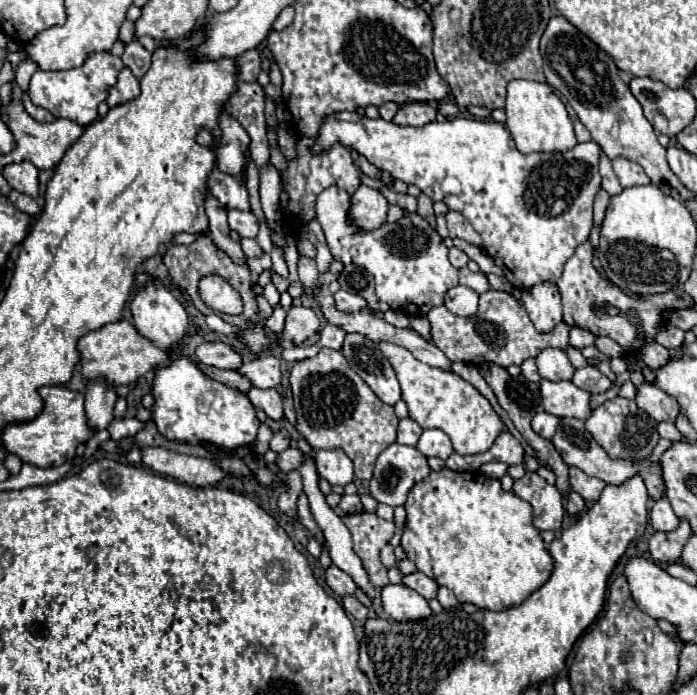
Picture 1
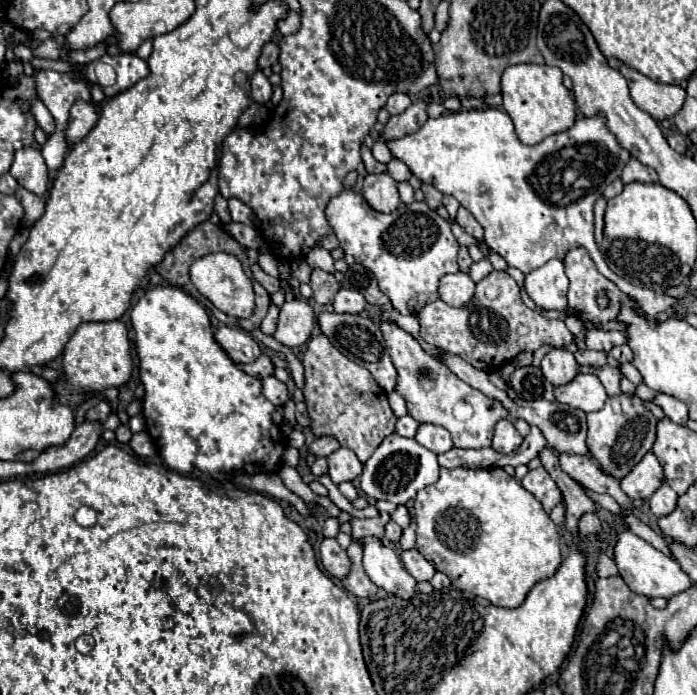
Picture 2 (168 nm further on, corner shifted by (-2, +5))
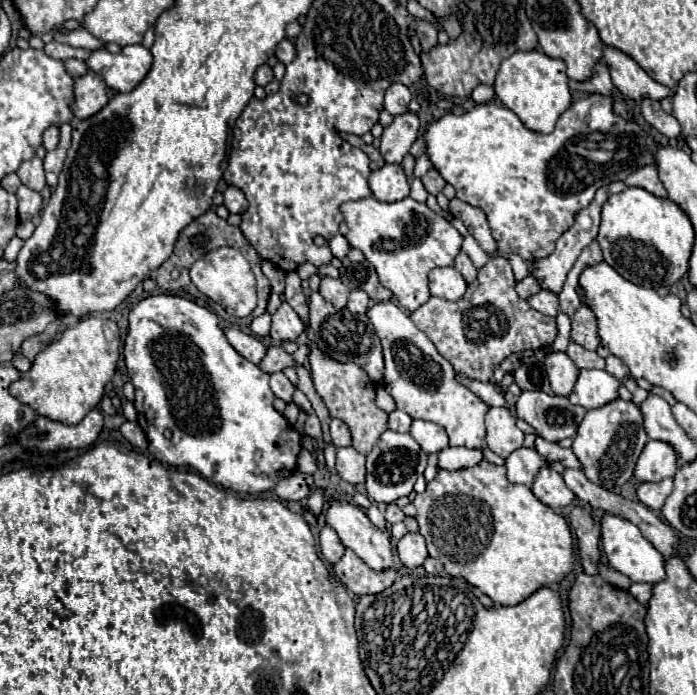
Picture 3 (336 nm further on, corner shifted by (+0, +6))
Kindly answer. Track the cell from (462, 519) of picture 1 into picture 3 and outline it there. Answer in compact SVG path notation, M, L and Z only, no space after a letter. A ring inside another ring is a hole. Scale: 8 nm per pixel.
M481 460L473 468L463 468L455 472L439 470L437 476L427 484L427 490L415 496L413 504L417 508L415 520L419 522L419 532L427 540L429 556L443 562L449 576L463 576L469 584L479 588L501 606L515 606L523 602L537 588L551 586L553 582L563 580L573 568L573 536L569 524L563 516L539 502L529 486L511 484L507 480L505 466ZM481 508L489 508L491 512L491 534L487 536L485 544L477 534Z

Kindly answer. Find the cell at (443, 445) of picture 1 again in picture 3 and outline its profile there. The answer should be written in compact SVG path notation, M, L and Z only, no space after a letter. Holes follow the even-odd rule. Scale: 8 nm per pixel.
M413 420L409 434L419 442L419 446L427 454L435 454L435 452L439 452L439 450L449 446L449 438L447 438L445 428L441 428L439 424L433 424L433 422Z

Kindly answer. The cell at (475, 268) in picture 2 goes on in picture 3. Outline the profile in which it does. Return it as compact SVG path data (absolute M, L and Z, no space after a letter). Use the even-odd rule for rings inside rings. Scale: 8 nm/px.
M467 236L463 242L463 252L467 252L467 256L471 258L471 262L475 264L475 268L483 268L489 262L489 254L475 242L473 236Z

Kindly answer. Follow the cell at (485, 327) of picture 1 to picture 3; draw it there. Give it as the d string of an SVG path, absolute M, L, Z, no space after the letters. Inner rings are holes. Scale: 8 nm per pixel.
M491 258L481 270L475 282L469 284L465 296L457 302L449 302L443 298L429 298L421 308L417 308L411 314L413 324L435 344L439 354L453 364L453 368L469 378L481 380L481 382L491 382L493 370L513 352L523 352L529 348L541 348L549 346L557 338L557 324L555 318L545 316L537 310L533 310L527 300L519 298L515 292L515 276L511 270L509 260L505 258Z

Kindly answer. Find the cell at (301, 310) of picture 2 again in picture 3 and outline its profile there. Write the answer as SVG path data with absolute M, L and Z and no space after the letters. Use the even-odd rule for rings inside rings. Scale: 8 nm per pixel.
M283 302L277 312L273 314L273 324L271 324L271 338L275 342L285 342L285 340L291 340L295 342L305 330L305 324L303 320L297 316L297 312L287 304Z

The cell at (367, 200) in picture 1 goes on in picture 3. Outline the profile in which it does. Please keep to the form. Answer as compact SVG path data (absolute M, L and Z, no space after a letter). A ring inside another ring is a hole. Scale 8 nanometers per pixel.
M385 164L371 172L369 188L379 202L397 202L409 196L409 182L399 164Z

